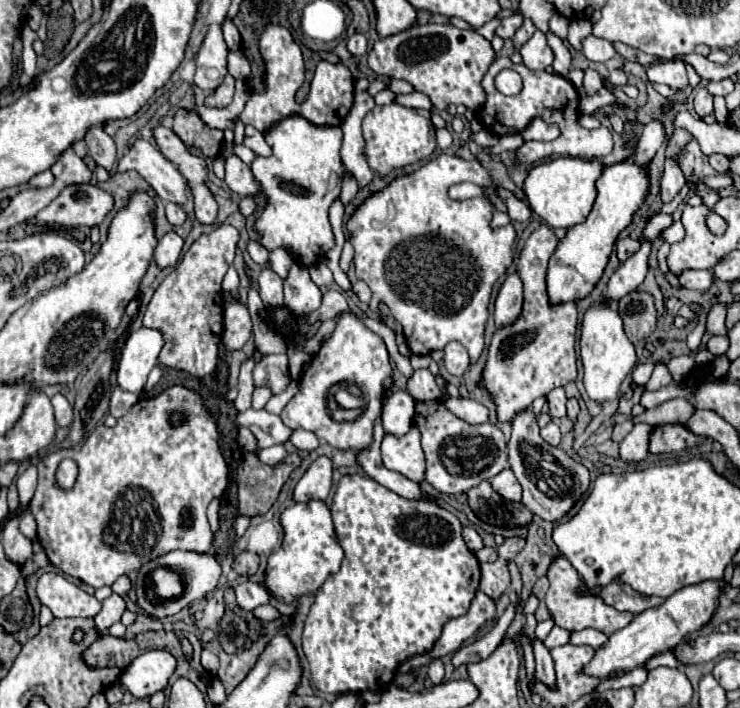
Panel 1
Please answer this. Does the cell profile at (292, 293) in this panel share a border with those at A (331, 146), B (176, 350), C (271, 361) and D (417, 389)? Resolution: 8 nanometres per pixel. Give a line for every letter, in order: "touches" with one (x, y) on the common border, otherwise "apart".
A: touches (302, 263)
B: apart
C: apart
D: apart

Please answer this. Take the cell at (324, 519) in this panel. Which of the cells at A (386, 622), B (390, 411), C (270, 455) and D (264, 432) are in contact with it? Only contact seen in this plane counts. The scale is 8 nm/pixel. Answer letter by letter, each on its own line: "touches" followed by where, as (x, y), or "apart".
A: touches (340, 546)
B: apart
C: apart
D: apart

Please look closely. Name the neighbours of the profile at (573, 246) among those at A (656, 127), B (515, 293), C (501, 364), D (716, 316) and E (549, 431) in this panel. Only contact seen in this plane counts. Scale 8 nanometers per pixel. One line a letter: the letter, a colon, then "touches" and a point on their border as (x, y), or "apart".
A: touches (639, 162)
B: apart
C: touches (545, 281)
D: apart
E: apart

